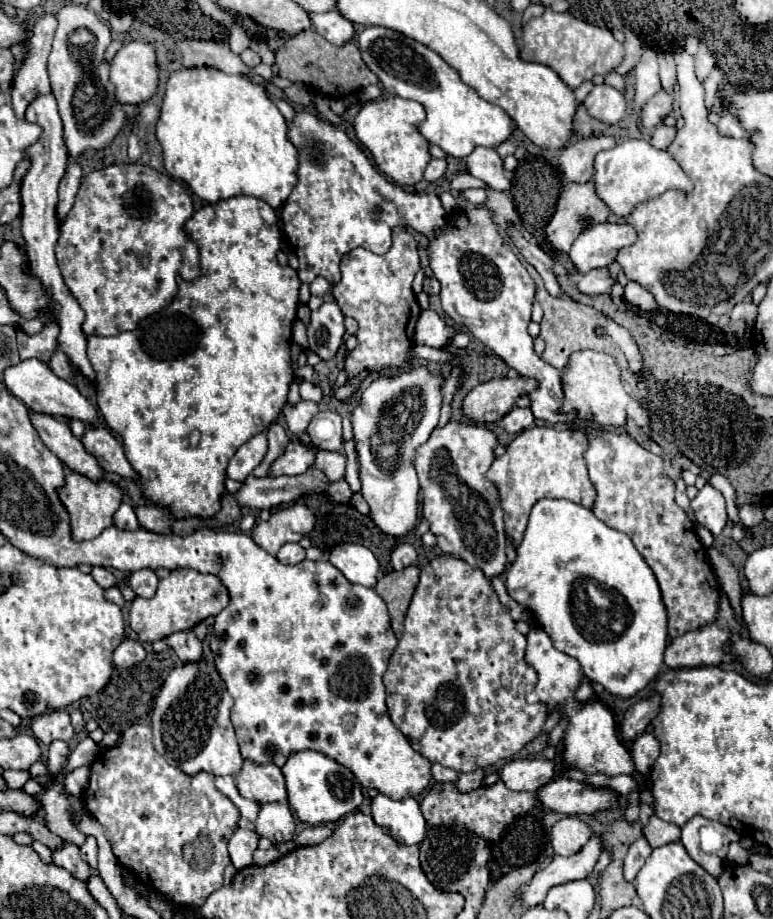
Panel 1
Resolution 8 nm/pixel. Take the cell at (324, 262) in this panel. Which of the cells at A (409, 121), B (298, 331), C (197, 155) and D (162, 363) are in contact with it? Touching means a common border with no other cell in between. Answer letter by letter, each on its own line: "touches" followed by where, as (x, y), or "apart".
A: touches (387, 176)
B: apart
C: touches (297, 161)
D: touches (298, 277)

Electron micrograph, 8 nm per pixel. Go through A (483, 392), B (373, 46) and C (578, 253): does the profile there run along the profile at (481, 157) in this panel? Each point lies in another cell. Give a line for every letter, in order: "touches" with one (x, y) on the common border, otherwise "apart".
A: apart
B: touches (480, 146)
C: apart

